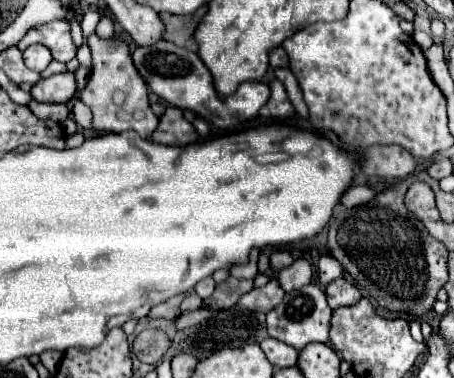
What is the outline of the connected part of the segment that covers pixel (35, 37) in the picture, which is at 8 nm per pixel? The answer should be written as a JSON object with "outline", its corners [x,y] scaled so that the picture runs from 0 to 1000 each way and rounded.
{"outline":[[[117,56],[117,61],[104,61],[104,66],[86,66],[77,77],[68,77],[51,108],[42,108],[42,130],[55,135],[64,119],[73,114],[90,114],[99,124],[112,130],[112,146],[121,161],[134,161],[134,167],[148,167],[165,151],[170,140],[170,124],[156,103],[156,77],[152,77],[152,61],[143,56]]]}

